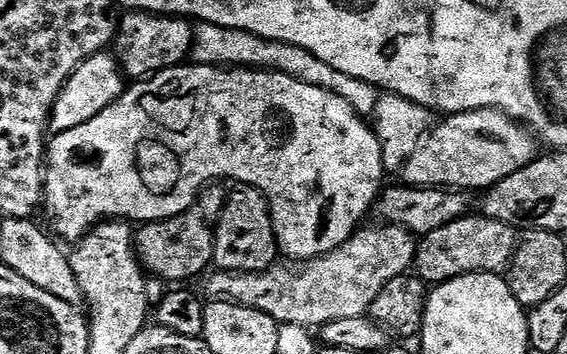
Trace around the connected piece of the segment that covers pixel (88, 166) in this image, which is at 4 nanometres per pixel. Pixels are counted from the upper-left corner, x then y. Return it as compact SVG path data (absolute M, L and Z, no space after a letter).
M180 65L178 67L170 67L164 71L158 71L152 75L150 79L135 81L124 90L123 95L117 101L113 101L113 105L109 105L105 109L101 109L101 113L97 113L97 117L93 117L93 121L89 121L85 125L77 125L77 129L69 129L61 131L50 136L49 142L45 147L45 170L43 172L43 203L47 211L51 214L51 223L55 226L54 234L60 240L71 239L70 241L78 241L83 239L89 232L98 225L98 223L107 221L130 221L135 225L144 223L155 223L159 219L168 219L169 217L177 217L181 213L185 213L185 209L189 209L202 193L203 188L208 186L212 181L227 181L223 179L236 179L234 182L239 185L248 187L256 187L259 192L267 198L267 204L271 207L271 220L273 221L273 229L275 230L275 241L280 252L283 251L288 255L288 260L302 261L305 259L318 259L321 255L328 255L333 249L337 249L341 245L345 245L345 241L349 241L356 231L360 230L361 224L370 216L371 208L374 207L376 199L379 198L380 191L385 186L385 170L383 166L382 147L379 139L375 134L372 124L368 122L362 115L358 115L353 109L353 105L349 105L349 101L345 101L345 97L337 97L337 93L329 93L329 89L321 89L317 85L309 85L305 81L297 81L293 77L289 77L280 71L265 71L253 67L204 67L202 65Z

